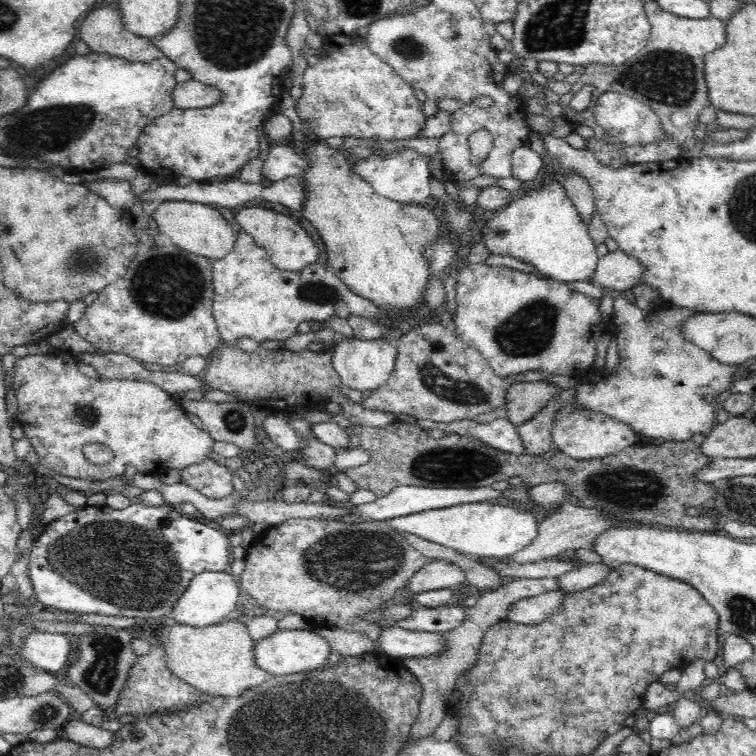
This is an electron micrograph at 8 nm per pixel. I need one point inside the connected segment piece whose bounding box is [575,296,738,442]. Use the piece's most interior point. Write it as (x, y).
(657, 389)

